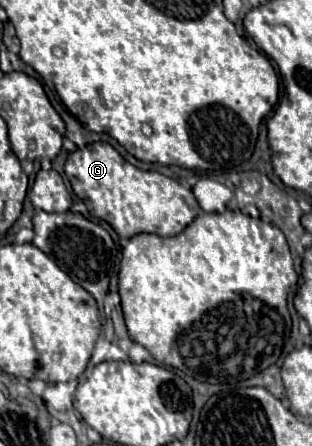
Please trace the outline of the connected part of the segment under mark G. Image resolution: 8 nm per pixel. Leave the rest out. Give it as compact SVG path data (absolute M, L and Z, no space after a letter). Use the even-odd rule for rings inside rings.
M93 143L73 151L65 163L65 173L75 195L89 205L97 219L107 221L119 237L133 237L139 233L173 237L201 213L189 187L161 173L133 167L109 143Z

